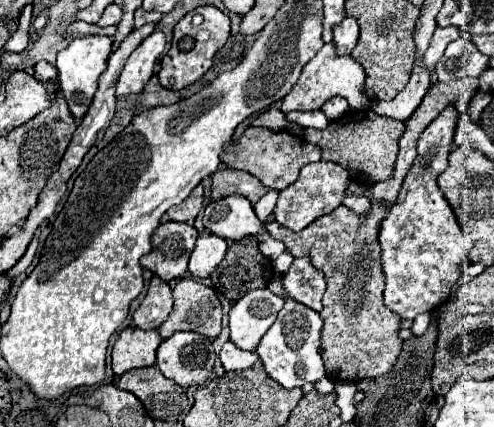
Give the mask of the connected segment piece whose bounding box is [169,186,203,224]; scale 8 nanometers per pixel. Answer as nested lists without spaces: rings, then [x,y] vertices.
[[[197,186],[191,194],[189,194],[189,200],[183,200],[181,204],[177,206],[171,206],[169,208],[169,218],[173,222],[187,222],[187,224],[193,224],[199,210],[203,206],[203,186]]]

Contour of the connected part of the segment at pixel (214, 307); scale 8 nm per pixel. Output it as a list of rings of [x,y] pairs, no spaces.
[[[183,278],[173,288],[173,312],[159,326],[161,338],[169,338],[179,330],[193,330],[207,338],[217,338],[221,332],[221,304],[213,288],[199,280]]]

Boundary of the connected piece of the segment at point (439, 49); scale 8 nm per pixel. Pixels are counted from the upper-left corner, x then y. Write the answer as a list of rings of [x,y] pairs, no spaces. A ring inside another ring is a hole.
[[[453,26],[437,28],[437,30],[435,30],[435,34],[433,34],[433,38],[431,38],[431,44],[429,44],[429,48],[427,48],[425,56],[421,58],[423,66],[425,66],[429,72],[433,72],[433,68],[435,68],[437,60],[439,60],[439,58],[443,56],[443,52],[445,52],[447,44],[449,44],[449,42],[453,42],[455,38],[459,38],[461,34],[463,34],[463,32],[461,32],[459,28],[453,28]]]

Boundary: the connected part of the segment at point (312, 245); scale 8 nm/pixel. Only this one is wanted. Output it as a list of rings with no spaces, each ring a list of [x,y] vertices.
[[[461,78],[447,84],[437,82],[429,88],[421,106],[405,124],[405,134],[399,140],[399,158],[393,176],[389,180],[371,186],[371,210],[365,216],[365,220],[361,220],[361,216],[357,216],[351,208],[339,206],[327,216],[321,216],[319,220],[309,224],[301,232],[287,230],[277,222],[269,222],[265,226],[267,232],[275,240],[281,240],[295,258],[309,254],[313,266],[323,270],[327,278],[323,310],[319,312],[323,318],[321,350],[323,350],[323,364],[325,364],[327,378],[333,382],[359,382],[365,378],[371,380],[379,378],[385,372],[389,372],[389,368],[393,368],[397,356],[401,354],[403,348],[403,340],[399,338],[401,320],[397,320],[397,316],[393,316],[393,312],[389,312],[389,308],[385,308],[383,304],[385,276],[383,276],[381,244],[379,244],[381,218],[387,216],[391,204],[397,202],[403,178],[417,156],[415,144],[421,132],[449,104],[453,104],[453,100],[461,96],[473,96],[475,90],[477,90],[477,78]]]

